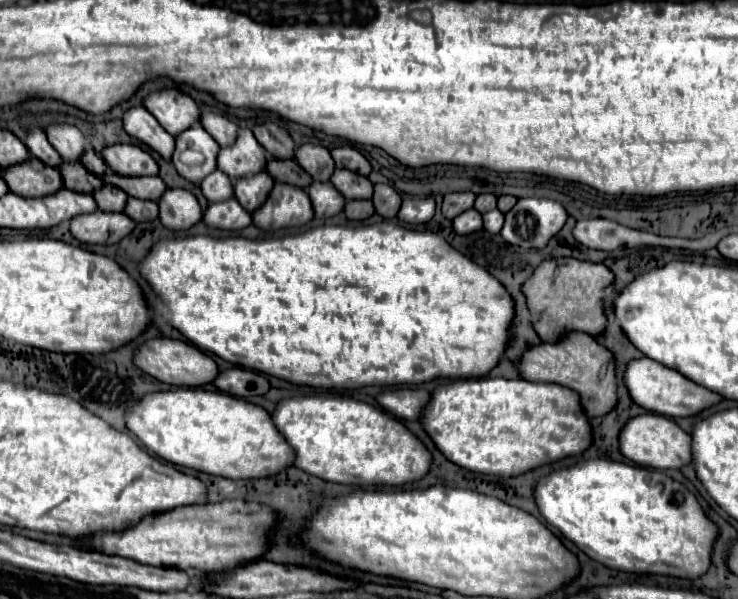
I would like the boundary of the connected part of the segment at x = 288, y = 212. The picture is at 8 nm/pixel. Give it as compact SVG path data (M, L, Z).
M274 182L266 202L252 214L252 222L262 230L278 230L288 226L302 226L312 216L314 210L306 190Z

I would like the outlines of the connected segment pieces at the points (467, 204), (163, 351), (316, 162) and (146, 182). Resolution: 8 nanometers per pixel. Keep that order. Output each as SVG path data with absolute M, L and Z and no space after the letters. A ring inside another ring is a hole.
M452 192L452 194L446 194L444 202L442 202L442 214L452 220L458 214L470 210L474 206L474 198L476 196L472 192Z
M152 338L146 340L144 344L140 344L140 348L134 352L132 360L136 362L136 368L144 370L144 374L166 382L166 384L174 384L174 386L202 386L202 384L210 384L216 374L218 374L218 366L216 362L202 352L200 348L182 342L182 340L172 340L172 338Z
M302 144L294 152L294 160L318 182L328 182L334 172L334 160L330 152L320 144Z
M104 174L102 180L106 184L118 186L132 198L142 200L158 200L166 190L166 184L158 176L120 176L120 174Z

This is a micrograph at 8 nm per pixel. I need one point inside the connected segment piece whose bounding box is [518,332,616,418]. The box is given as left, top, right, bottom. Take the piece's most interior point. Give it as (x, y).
(578, 362)

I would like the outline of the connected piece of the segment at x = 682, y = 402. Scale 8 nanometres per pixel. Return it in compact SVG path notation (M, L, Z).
M638 358L638 360L628 362L628 366L624 370L624 386L628 388L630 398L638 406L642 406L650 412L662 414L662 416L694 416L700 410L722 400L722 396L718 396L716 392L706 390L704 386L698 386L696 382L678 374L676 370L672 370L660 362L654 362L650 358Z

